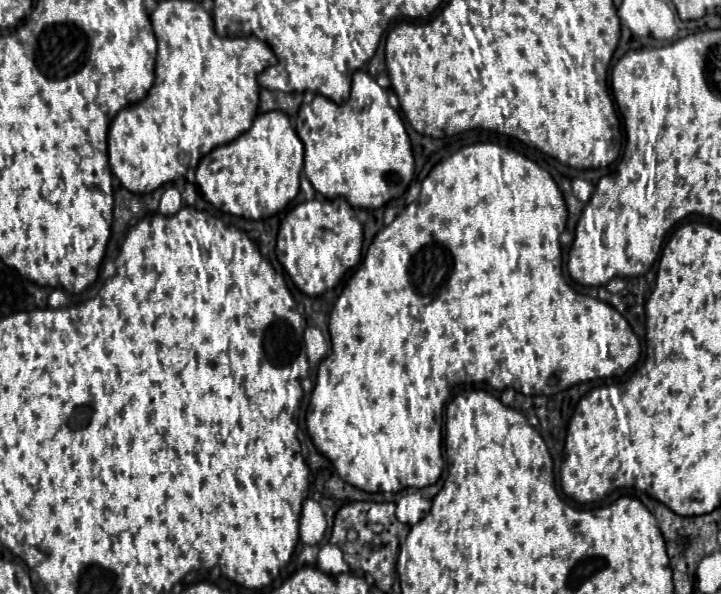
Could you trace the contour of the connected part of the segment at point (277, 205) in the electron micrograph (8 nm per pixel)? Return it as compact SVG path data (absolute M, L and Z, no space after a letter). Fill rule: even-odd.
M284 111L258 113L252 127L234 141L212 149L196 167L196 183L206 201L224 213L262 219L282 211L300 189L304 145Z

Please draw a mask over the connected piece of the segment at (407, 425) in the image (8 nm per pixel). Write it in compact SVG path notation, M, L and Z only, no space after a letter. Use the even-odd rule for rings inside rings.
M474 143L436 163L428 177L422 181L420 197L412 205L408 205L390 225L378 231L366 251L366 257L344 283L342 293L338 295L329 314L328 329L332 349L319 364L316 385L306 413L306 427L312 443L323 456L334 463L338 475L344 481L372 493L400 493L406 487L422 489L436 483L442 475L444 465L442 413L448 397L452 395L452 389L460 383L488 383L498 391L514 387L524 395L554 395L582 381L620 377L640 359L640 341L628 321L608 303L596 297L574 293L564 279L559 236L566 227L566 217L568 211L562 193L558 191L546 169L542 169L528 157L496 143Z

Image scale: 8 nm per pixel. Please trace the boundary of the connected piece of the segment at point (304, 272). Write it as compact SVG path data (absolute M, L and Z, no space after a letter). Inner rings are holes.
M344 197L298 203L280 223L276 257L302 293L312 297L322 295L326 289L334 289L342 277L360 263L362 225Z

